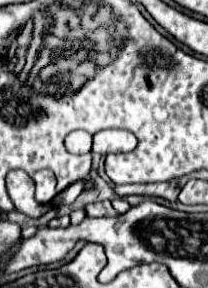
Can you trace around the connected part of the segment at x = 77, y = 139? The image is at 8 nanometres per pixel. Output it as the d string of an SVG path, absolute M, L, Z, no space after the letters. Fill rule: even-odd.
M73 131L65 139L65 147L69 153L89 153L91 151L91 135L87 131Z

